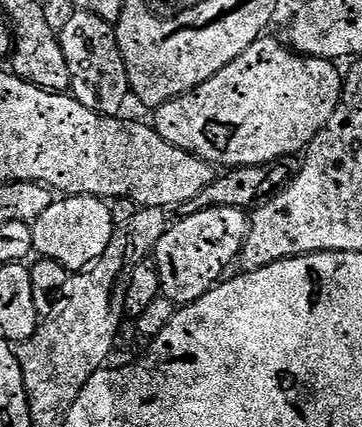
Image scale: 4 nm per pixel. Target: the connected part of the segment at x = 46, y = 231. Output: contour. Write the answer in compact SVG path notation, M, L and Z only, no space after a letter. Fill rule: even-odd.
M66 196L55 199L44 214L33 221L34 252L43 260L55 260L71 273L95 265L116 239L114 214L107 201L96 196Z

